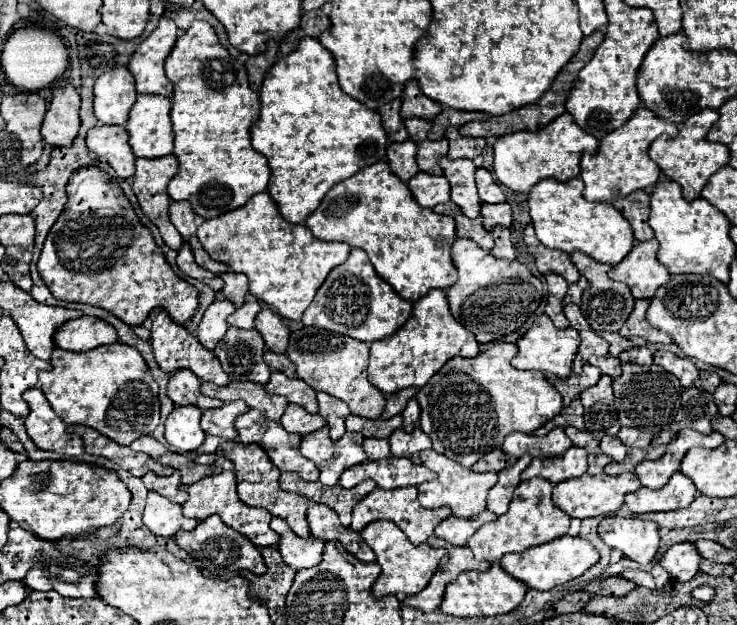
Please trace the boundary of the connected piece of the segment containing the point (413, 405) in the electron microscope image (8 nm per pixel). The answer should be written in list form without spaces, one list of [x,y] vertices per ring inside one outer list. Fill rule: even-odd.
[[[415,398],[407,404],[407,408],[403,410],[401,416],[403,416],[403,428],[405,430],[413,430],[419,424],[419,404]]]

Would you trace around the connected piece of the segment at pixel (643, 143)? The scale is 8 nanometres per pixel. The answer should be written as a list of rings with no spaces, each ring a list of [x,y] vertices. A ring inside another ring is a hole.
[[[637,108],[635,114],[617,130],[609,132],[601,142],[595,154],[583,152],[580,162],[580,177],[585,182],[583,196],[589,202],[611,202],[615,198],[623,198],[635,190],[643,190],[647,186],[657,184],[659,166],[649,158],[647,150],[655,138],[661,134],[675,136],[679,130],[675,124],[661,120],[647,108]]]

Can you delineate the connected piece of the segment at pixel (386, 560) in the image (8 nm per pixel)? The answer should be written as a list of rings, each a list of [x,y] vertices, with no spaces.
[[[375,520],[371,524],[365,526],[365,530],[361,530],[361,536],[365,538],[367,544],[371,544],[375,556],[377,556],[377,564],[381,566],[381,576],[377,578],[377,582],[373,584],[371,592],[375,598],[383,598],[387,594],[397,594],[397,592],[405,592],[405,594],[417,594],[421,592],[431,576],[435,574],[439,562],[443,556],[447,556],[447,552],[443,552],[443,548],[431,548],[427,542],[415,546],[405,538],[405,532],[399,530],[399,526],[395,522],[389,520]]]

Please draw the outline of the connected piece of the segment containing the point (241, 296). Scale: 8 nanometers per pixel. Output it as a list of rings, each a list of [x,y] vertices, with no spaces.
[[[225,272],[225,274],[221,274],[221,278],[225,282],[225,286],[223,286],[225,298],[231,300],[231,302],[235,302],[235,306],[239,308],[243,304],[243,300],[245,300],[245,294],[249,292],[249,288],[247,288],[247,276],[243,276],[239,272],[235,272],[235,274],[233,272]]]

